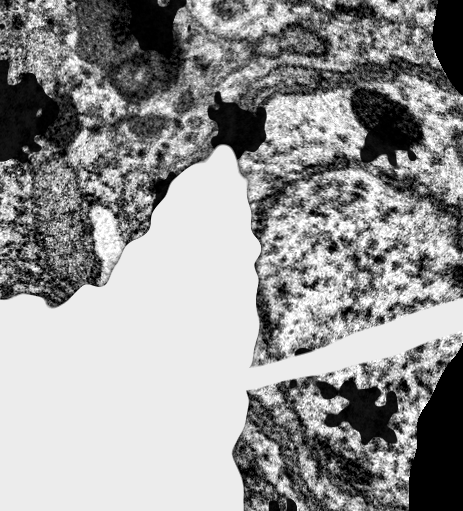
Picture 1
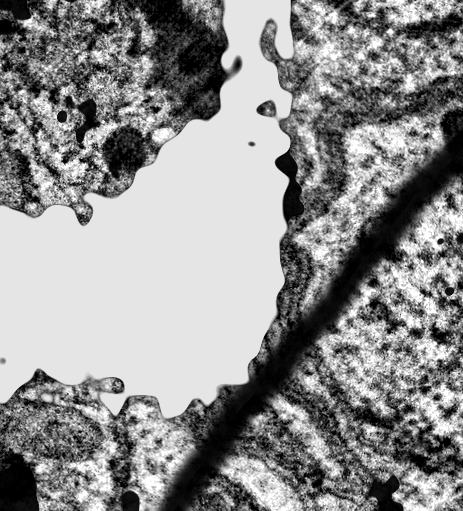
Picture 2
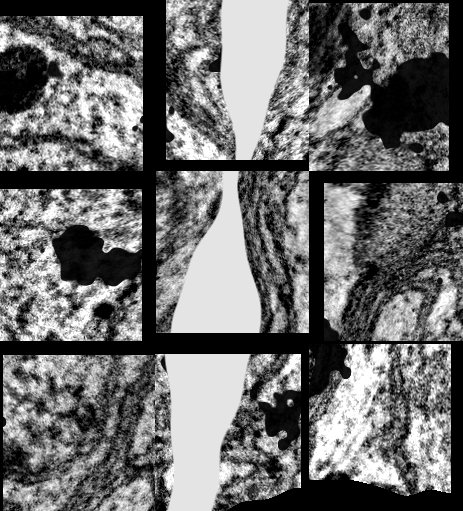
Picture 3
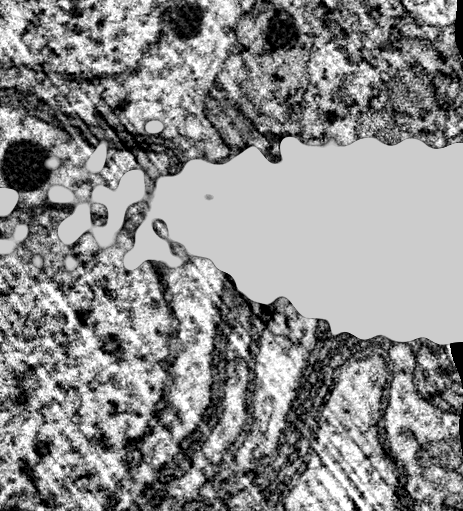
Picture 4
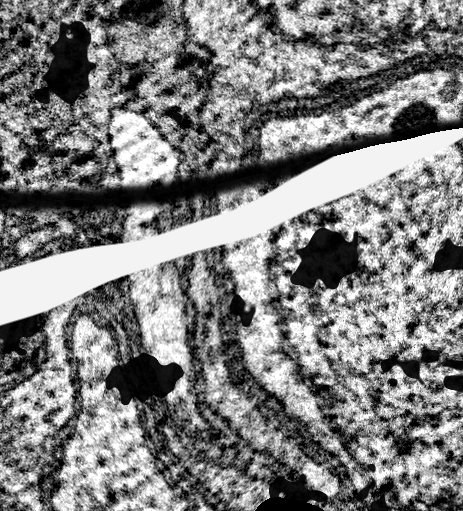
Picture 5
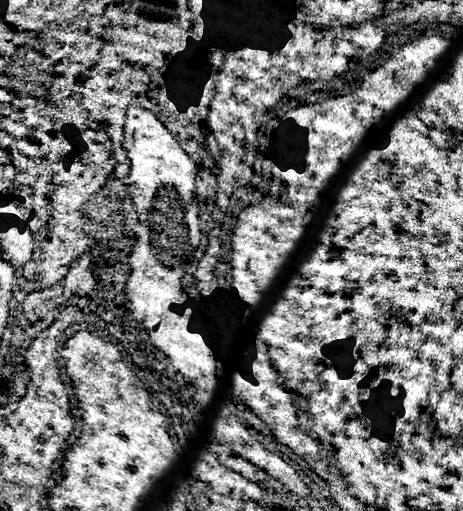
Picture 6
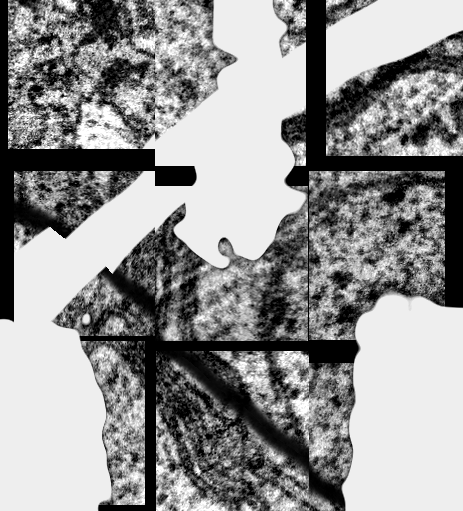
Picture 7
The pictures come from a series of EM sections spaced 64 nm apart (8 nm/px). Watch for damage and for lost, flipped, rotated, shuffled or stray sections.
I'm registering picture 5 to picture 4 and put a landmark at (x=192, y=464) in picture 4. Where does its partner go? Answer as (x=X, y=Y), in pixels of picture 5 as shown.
(x=276, y=419)

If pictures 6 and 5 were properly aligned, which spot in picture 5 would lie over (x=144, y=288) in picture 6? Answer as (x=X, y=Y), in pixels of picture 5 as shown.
(x=136, y=229)

